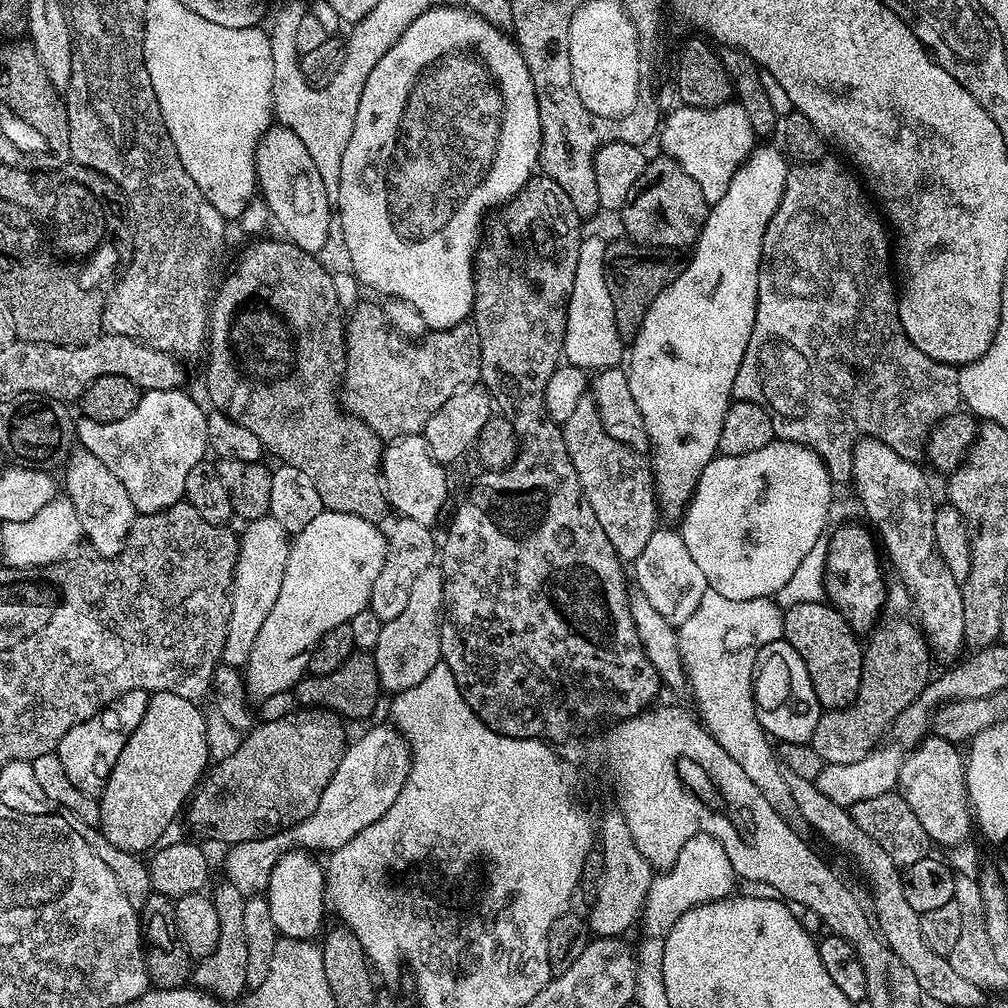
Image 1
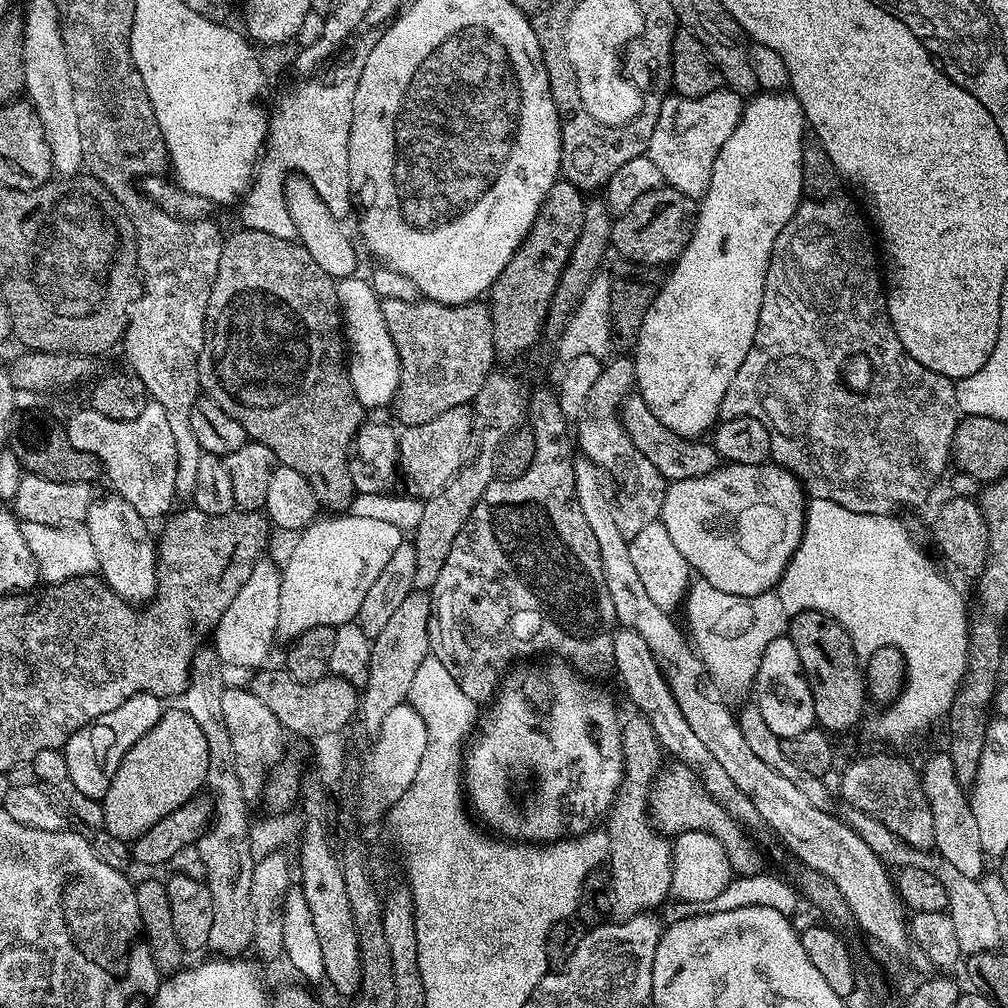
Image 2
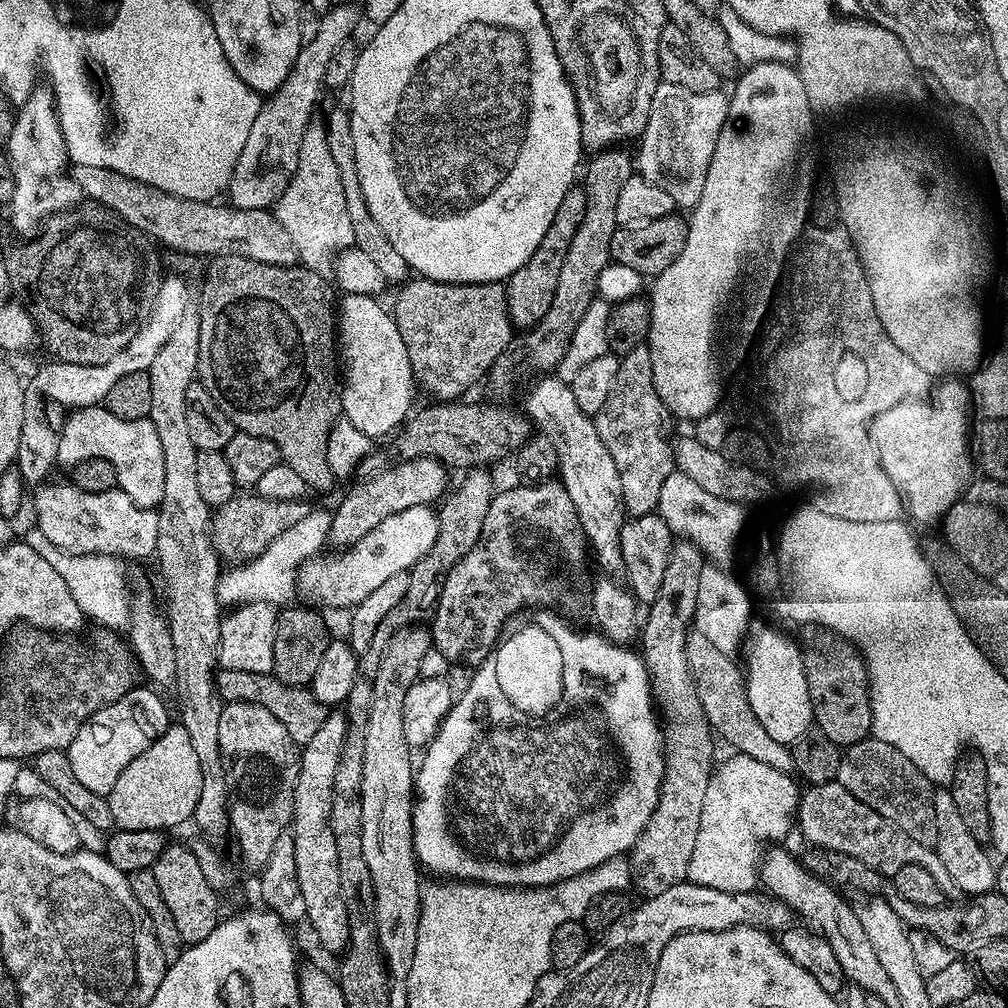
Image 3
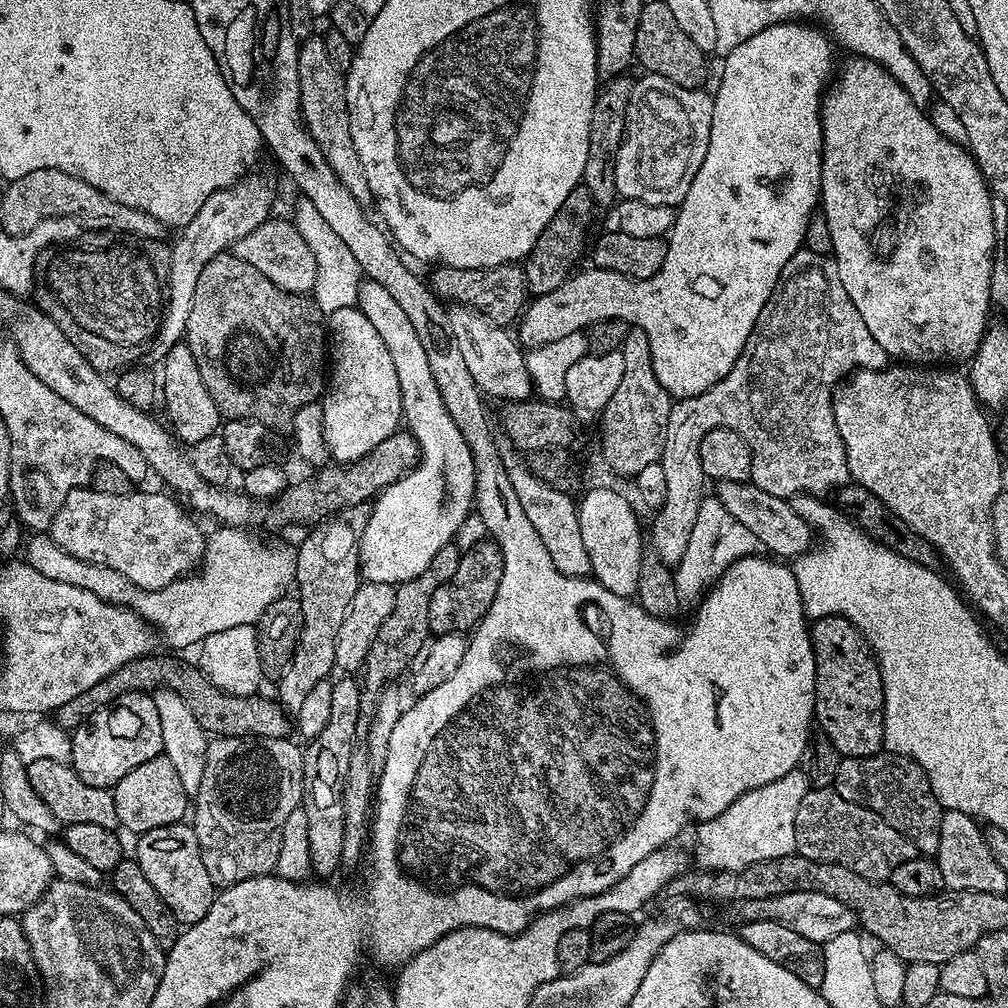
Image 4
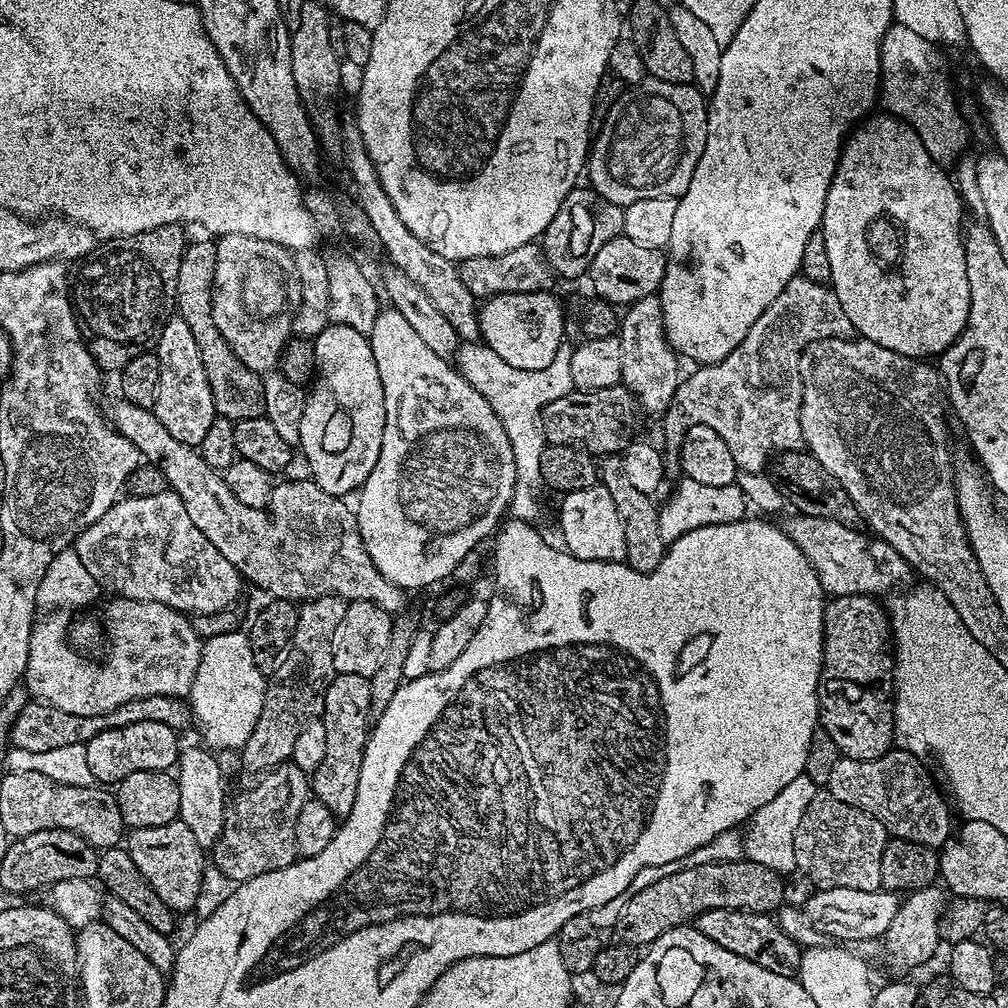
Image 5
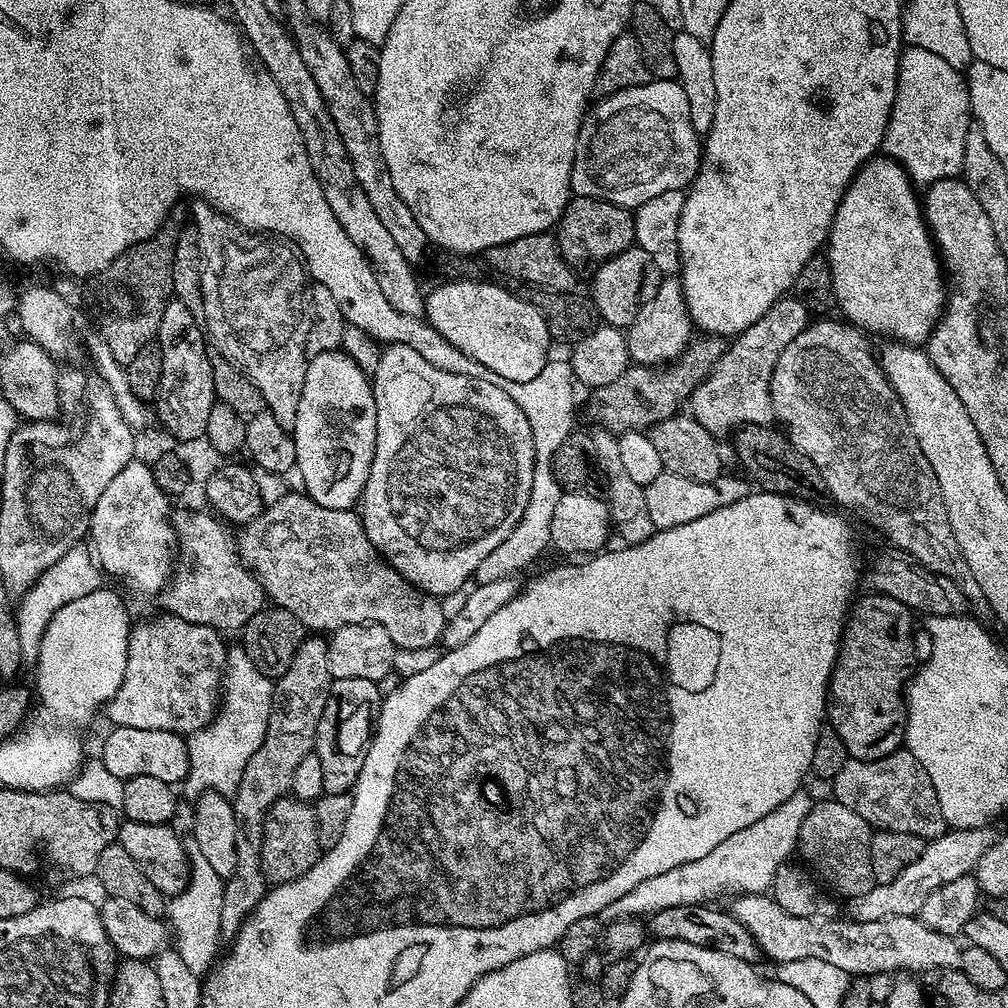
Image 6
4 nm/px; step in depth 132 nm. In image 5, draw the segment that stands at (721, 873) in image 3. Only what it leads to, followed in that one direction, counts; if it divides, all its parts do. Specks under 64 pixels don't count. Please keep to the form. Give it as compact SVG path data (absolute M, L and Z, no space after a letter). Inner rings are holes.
M799 776L785 786L778 794L778 798L766 802L757 812L746 821L742 832L744 842L744 856L758 862L770 870L781 874L797 871L794 858L794 834L798 834L798 822L802 822L802 814L806 814L806 806L814 802L818 795L818 786L809 776ZM748 828L748 829L747 829Z

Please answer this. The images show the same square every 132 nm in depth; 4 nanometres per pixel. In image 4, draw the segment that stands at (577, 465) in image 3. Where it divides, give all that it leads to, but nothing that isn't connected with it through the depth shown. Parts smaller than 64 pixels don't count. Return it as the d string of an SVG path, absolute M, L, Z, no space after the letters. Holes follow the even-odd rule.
M459 302L448 308L448 321L454 342L458 342L458 351L462 353L462 359L470 370L470 378L474 378L485 397L497 396L503 402L515 402L533 395L534 385L532 375L528 373L525 349L513 333L512 336L508 333L507 327L497 324L476 308Z

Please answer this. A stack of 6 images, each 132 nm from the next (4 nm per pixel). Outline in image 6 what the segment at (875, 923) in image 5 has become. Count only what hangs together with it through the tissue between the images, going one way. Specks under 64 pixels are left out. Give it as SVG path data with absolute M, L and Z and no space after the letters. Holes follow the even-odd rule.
M992 826L982 828L958 828L945 831L943 836L936 840L927 841L924 845L924 853L894 882L877 884L866 894L851 897L847 915L858 922L878 922L882 918L894 918L895 916L916 916L922 910L922 902L938 890L938 886L946 886L946 882L954 882L954 878L962 878L969 875L975 869L977 862L990 850L990 846L998 839L998 832Z

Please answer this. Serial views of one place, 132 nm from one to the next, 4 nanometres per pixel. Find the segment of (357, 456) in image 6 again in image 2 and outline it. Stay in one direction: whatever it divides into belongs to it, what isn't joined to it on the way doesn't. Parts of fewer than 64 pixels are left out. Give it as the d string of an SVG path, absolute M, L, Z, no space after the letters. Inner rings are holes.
M360 274L343 277L336 285L336 293L340 299L342 328L346 333L346 367L354 394L366 410L384 408L387 404L389 407L396 399L396 391L400 385L400 359L390 338L390 330L386 330L386 318L382 318L381 298L376 295L371 283L365 277L363 280Z

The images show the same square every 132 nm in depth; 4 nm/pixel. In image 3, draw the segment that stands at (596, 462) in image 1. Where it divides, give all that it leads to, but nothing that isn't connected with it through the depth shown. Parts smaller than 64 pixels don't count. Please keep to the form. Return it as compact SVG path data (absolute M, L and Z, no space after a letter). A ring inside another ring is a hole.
M639 344L634 350L620 356L618 372L614 374L606 402L594 417L598 438L602 440L602 446L606 446L606 454L610 454L614 467L618 469L624 511L629 517L656 512L662 482L673 471L670 439L664 433L664 416L665 406L654 390L648 345Z

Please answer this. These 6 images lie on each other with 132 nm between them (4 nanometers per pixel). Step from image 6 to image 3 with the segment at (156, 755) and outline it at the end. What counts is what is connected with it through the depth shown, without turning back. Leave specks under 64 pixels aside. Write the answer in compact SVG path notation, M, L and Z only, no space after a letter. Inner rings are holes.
M134 686L122 698L95 712L74 734L74 742L66 749L78 782L94 790L94 794L108 797L110 790L114 790L114 782L118 782L118 774L169 728L168 708L160 701L161 693L148 688Z

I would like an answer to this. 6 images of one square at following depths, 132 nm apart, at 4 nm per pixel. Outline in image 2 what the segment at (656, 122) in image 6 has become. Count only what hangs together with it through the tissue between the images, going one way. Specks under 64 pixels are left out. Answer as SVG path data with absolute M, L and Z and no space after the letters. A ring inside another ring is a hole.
M721 90L702 98L686 98L675 94L665 95L660 104L658 122L648 139L647 156L658 166L667 187L699 201L710 184L712 167L718 150L738 126L744 112L742 97L737 92Z

